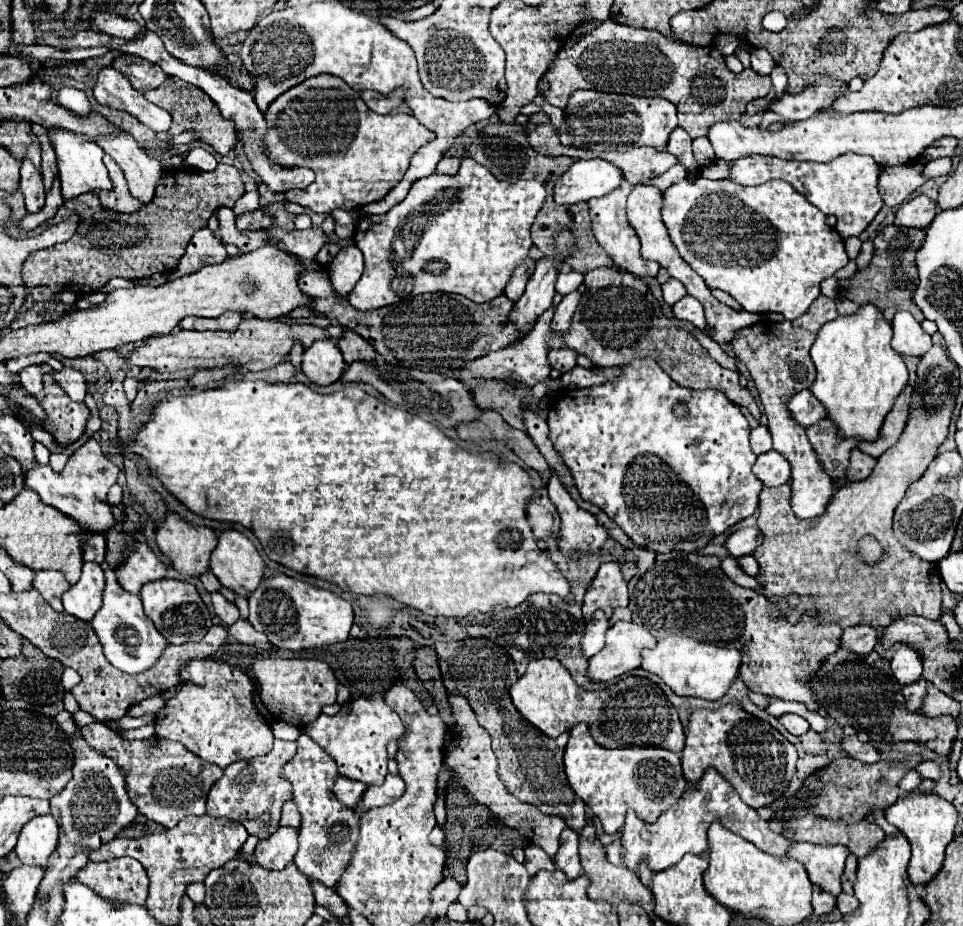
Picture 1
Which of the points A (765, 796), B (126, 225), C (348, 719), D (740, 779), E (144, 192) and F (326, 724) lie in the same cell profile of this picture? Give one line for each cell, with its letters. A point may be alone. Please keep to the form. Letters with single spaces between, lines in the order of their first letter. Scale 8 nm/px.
A D
B
C F
E

